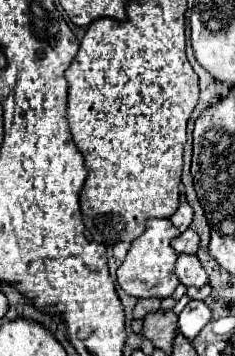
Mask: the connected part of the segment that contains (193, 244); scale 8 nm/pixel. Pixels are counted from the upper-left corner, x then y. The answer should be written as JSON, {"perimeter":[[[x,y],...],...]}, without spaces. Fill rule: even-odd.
{"perimeter":[[[186,229],[180,237],[172,241],[172,247],[176,253],[196,253],[198,243],[200,243],[200,237],[192,229]]]}

